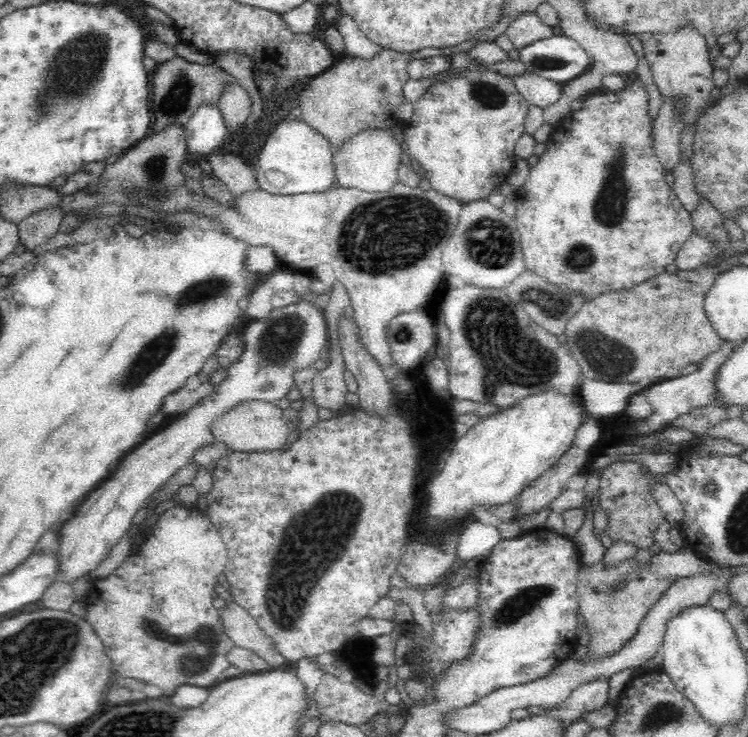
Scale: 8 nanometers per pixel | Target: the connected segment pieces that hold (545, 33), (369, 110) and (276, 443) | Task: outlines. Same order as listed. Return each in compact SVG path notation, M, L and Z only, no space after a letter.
M535 12L518 15L506 28L506 36L515 48L522 44L530 44L530 40L552 36L554 28L544 24Z
M381 48L371 56L350 56L339 62L333 63L322 73L309 79L299 94L301 116L314 125L318 132L326 136L331 145L338 145L346 141L362 129L388 129L396 119L398 106L404 102L405 94L403 88L410 80L409 64L412 62L413 49Z
M244 398L224 413L216 414L208 426L214 441L223 444L229 450L238 452L256 452L280 448L286 444L289 429L283 418L283 405L272 403L265 398Z

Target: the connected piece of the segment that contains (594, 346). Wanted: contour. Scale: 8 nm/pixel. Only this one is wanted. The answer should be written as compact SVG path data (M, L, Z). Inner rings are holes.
M728 261L710 266L710 268L696 268L693 275L690 272L690 277L686 281L676 282L674 275L665 272L632 288L610 291L584 302L567 324L565 332L567 343L564 344L578 361L580 376L588 378L601 376L604 380L623 380L624 382L638 382L642 378L648 378L646 382L652 382L652 378L660 378L660 376L670 378L666 376L670 366L680 369L718 350L721 338L710 324L702 302L706 290L710 288L717 274L726 270L725 266L732 263Z

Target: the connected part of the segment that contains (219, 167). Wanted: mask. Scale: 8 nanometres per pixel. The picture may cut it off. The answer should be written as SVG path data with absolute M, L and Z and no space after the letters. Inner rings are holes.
M215 148L204 157L216 175L232 193L242 193L246 189L256 189L251 168L242 162L240 156L228 154Z

